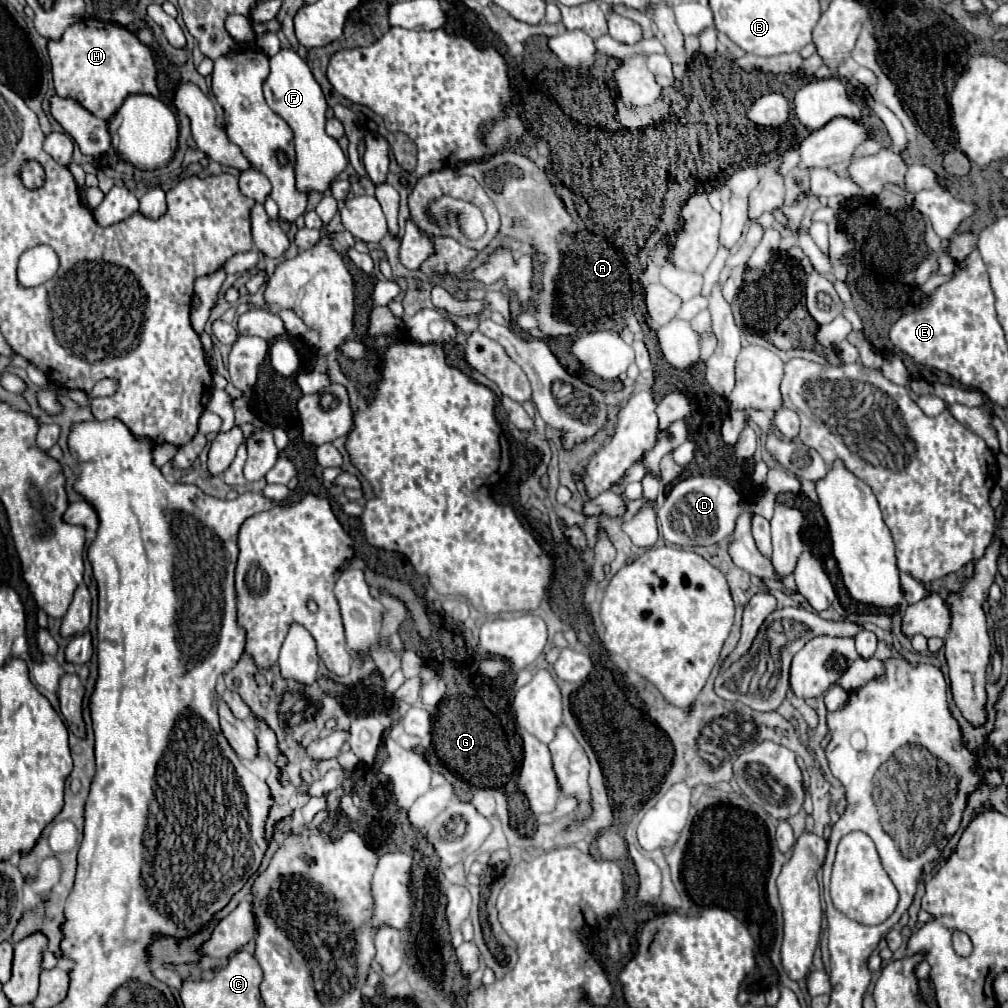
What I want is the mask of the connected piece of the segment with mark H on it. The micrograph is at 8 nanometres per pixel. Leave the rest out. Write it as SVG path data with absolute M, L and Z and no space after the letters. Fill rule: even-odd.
M83 18L69 26L59 42L49 42L49 56L57 94L79 102L101 120L109 120L131 94L159 96L157 68L151 50L119 24L99 18Z

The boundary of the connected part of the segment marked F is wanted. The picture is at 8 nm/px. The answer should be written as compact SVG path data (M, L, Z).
M279 50L271 56L271 74L263 84L269 108L279 114L295 132L295 182L301 192L327 192L331 182L347 168L349 160L339 148L337 140L325 132L327 100L321 86L315 82L309 66L293 50Z

